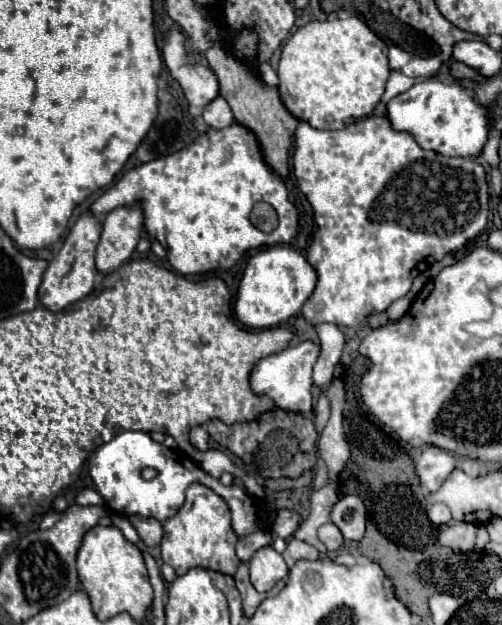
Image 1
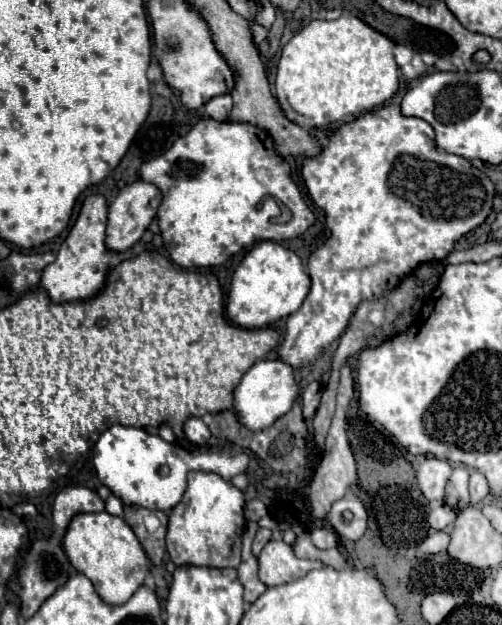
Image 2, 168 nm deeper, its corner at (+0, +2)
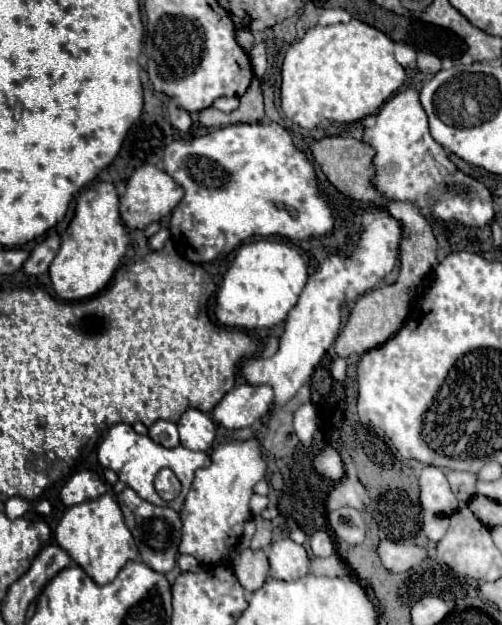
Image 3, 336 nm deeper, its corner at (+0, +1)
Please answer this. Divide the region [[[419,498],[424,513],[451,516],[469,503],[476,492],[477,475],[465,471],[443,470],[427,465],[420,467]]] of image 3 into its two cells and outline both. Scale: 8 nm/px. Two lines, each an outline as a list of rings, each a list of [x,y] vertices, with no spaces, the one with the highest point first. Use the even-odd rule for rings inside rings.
[[[427,465],[420,469],[422,473],[418,471],[419,498],[424,513],[432,511],[430,515],[451,516],[463,508],[464,503],[452,492],[443,468]]]
[[[445,470],[446,478],[454,495],[464,504],[469,503],[476,492],[477,475],[465,471]]]

